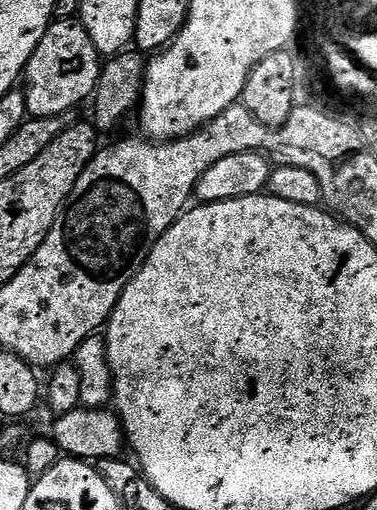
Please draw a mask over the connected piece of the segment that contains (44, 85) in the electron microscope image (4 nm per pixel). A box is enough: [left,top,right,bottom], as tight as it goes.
[24,18,103,119]

